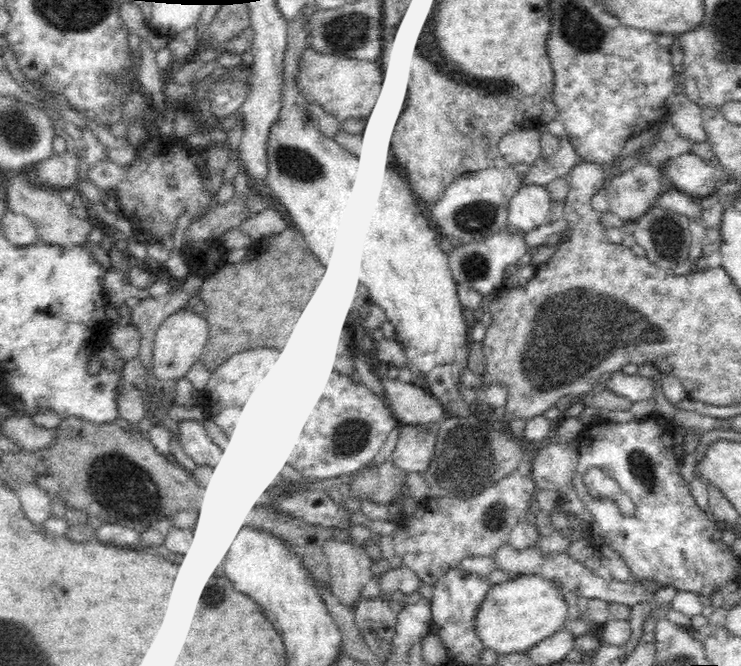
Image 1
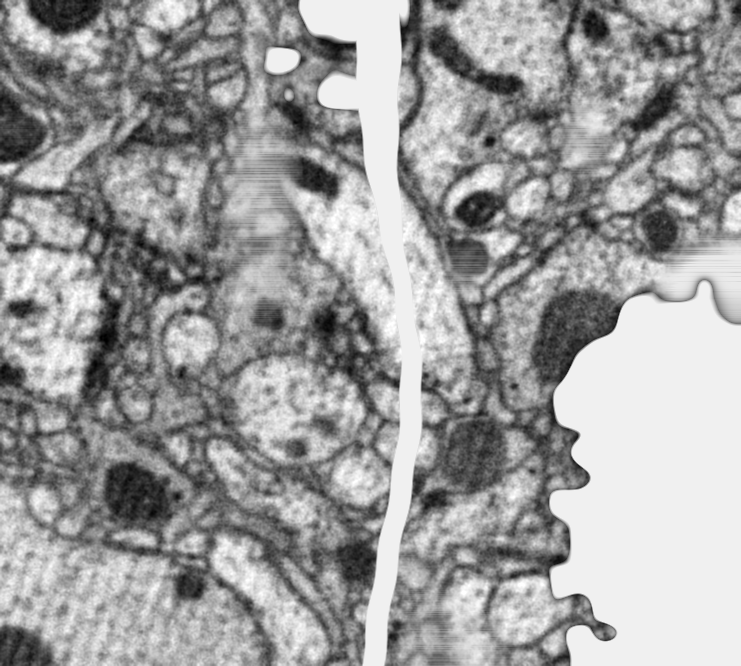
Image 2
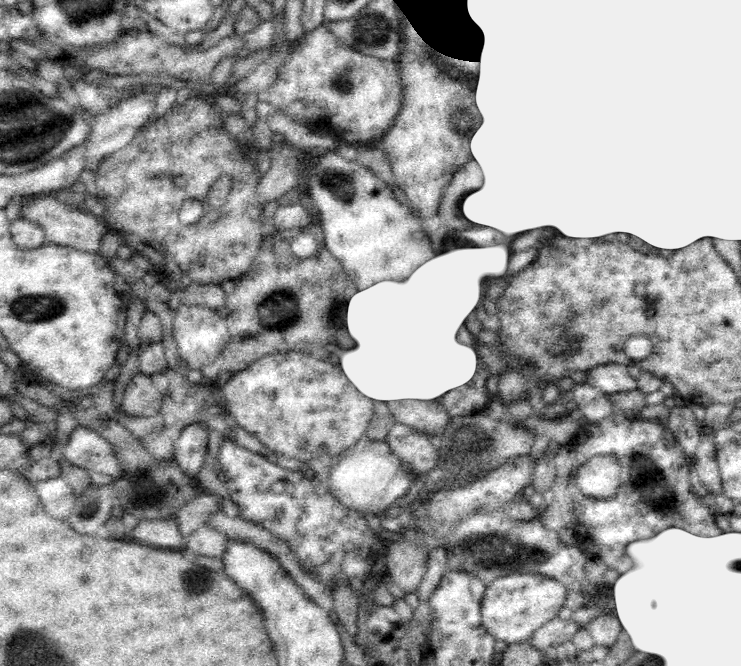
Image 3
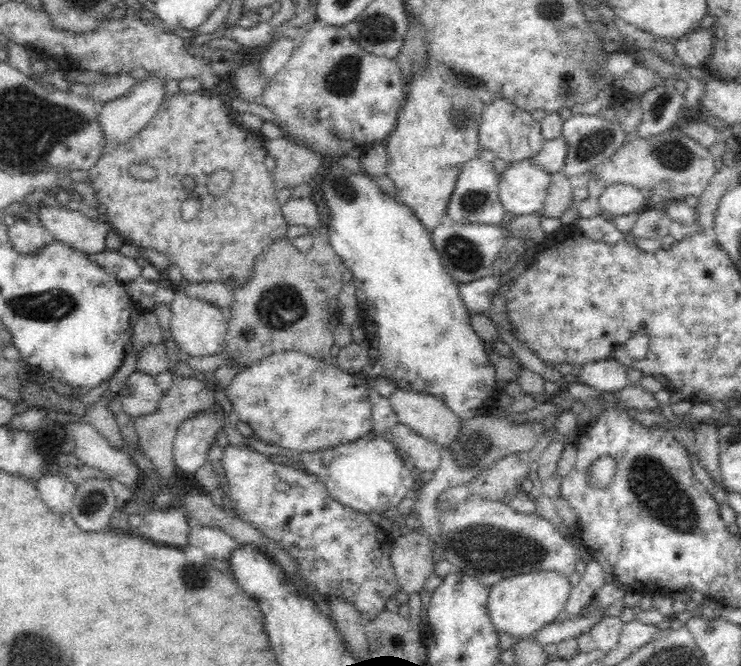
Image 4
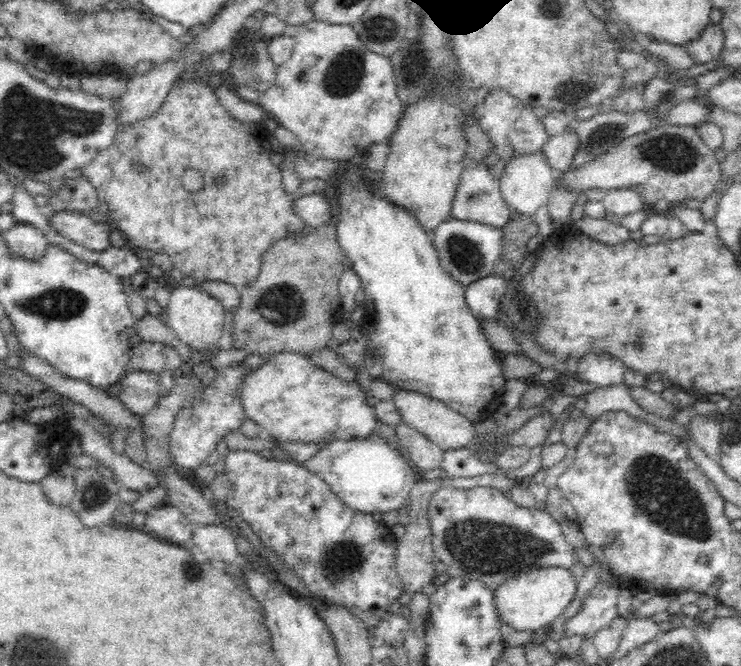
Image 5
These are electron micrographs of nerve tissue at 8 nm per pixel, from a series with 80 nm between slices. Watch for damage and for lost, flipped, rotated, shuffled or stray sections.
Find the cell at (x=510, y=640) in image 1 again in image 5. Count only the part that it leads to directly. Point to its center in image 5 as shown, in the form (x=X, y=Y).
(x=533, y=600)

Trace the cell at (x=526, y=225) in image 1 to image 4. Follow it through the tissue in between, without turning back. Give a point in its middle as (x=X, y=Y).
(x=523, y=188)

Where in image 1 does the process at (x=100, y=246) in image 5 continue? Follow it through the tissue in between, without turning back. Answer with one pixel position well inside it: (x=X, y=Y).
(x=56, y=225)

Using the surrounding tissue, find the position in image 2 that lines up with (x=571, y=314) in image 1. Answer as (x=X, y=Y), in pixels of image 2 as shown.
(x=568, y=310)

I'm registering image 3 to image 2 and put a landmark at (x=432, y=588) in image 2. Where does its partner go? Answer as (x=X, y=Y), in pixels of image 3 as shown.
(x=421, y=588)

